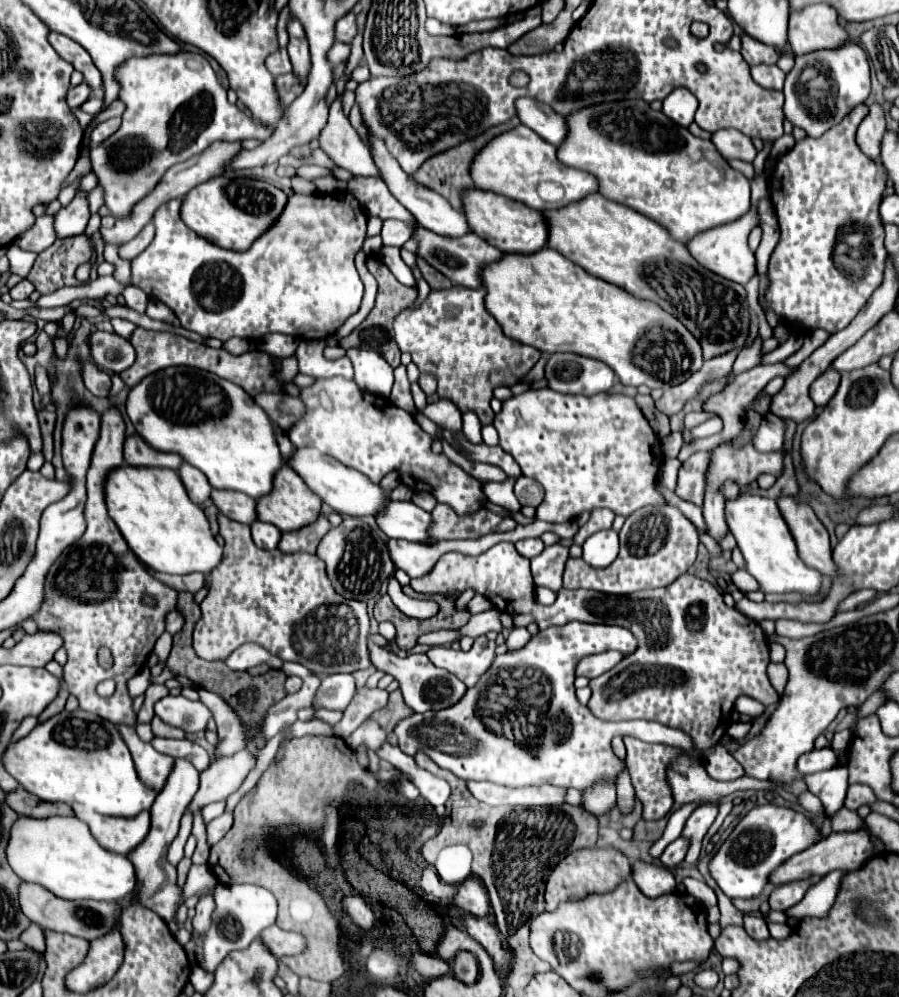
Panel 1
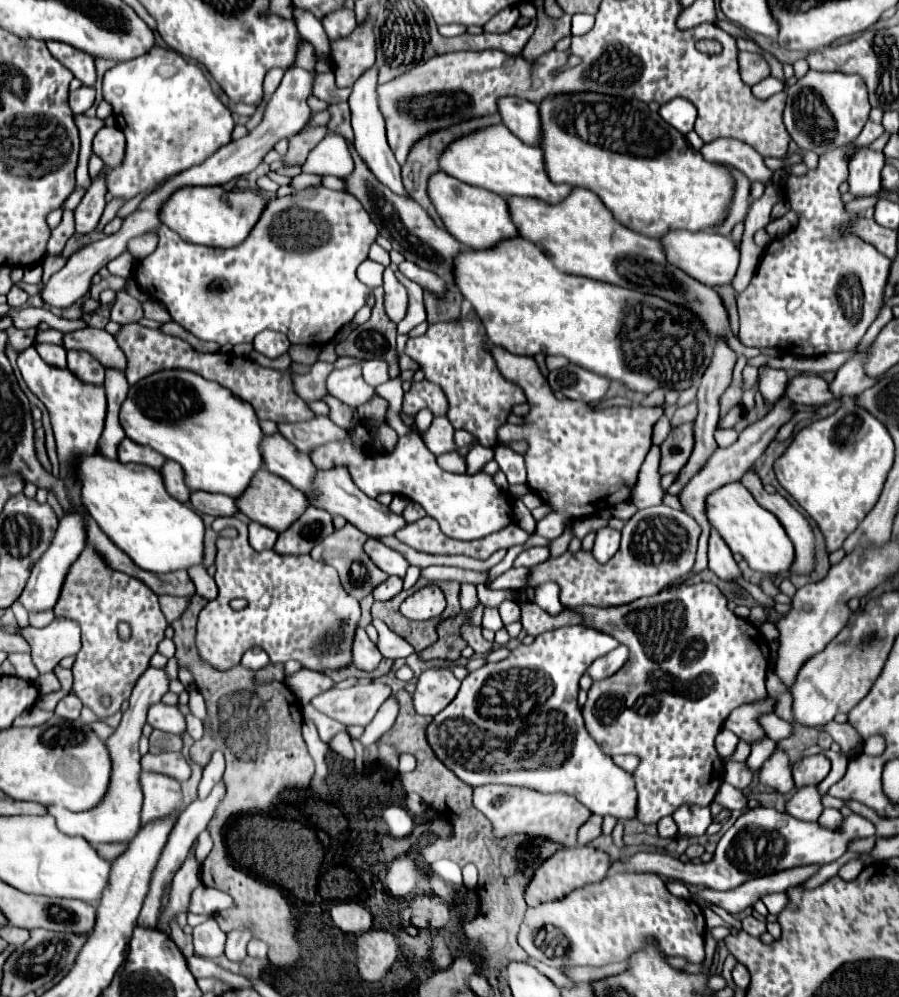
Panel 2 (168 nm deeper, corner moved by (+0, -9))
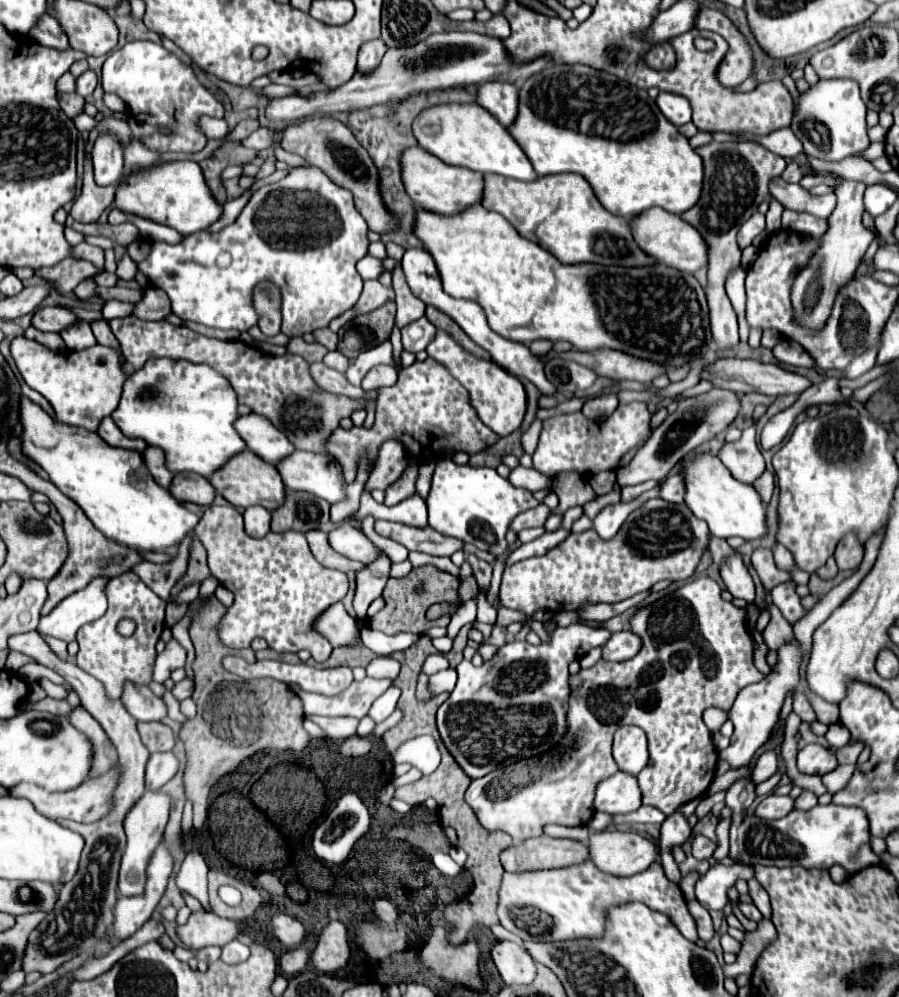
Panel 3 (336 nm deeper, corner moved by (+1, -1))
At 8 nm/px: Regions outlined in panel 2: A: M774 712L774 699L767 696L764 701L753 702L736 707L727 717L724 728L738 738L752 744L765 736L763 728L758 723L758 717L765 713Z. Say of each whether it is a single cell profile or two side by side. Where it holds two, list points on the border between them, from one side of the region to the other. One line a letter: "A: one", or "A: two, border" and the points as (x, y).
A: one

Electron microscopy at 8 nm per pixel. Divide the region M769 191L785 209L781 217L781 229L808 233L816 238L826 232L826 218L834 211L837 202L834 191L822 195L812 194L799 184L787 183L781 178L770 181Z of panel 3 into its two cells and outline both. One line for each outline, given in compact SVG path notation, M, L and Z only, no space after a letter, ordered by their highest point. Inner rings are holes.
M774 178L769 184L770 195L783 205L784 209L798 213L808 213L826 219L834 211L837 197L835 192L812 194L799 184L787 183L784 179Z
M789 209L783 212L781 229L798 231L803 234L808 233L816 238L821 237L826 232L826 229L828 229L826 219L820 219L808 213L789 211Z

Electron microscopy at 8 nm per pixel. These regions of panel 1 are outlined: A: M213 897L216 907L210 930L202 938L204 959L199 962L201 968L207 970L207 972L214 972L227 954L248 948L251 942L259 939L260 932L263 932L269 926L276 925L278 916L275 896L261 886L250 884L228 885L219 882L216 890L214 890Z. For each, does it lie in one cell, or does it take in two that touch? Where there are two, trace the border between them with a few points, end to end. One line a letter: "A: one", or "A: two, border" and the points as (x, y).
A: one

